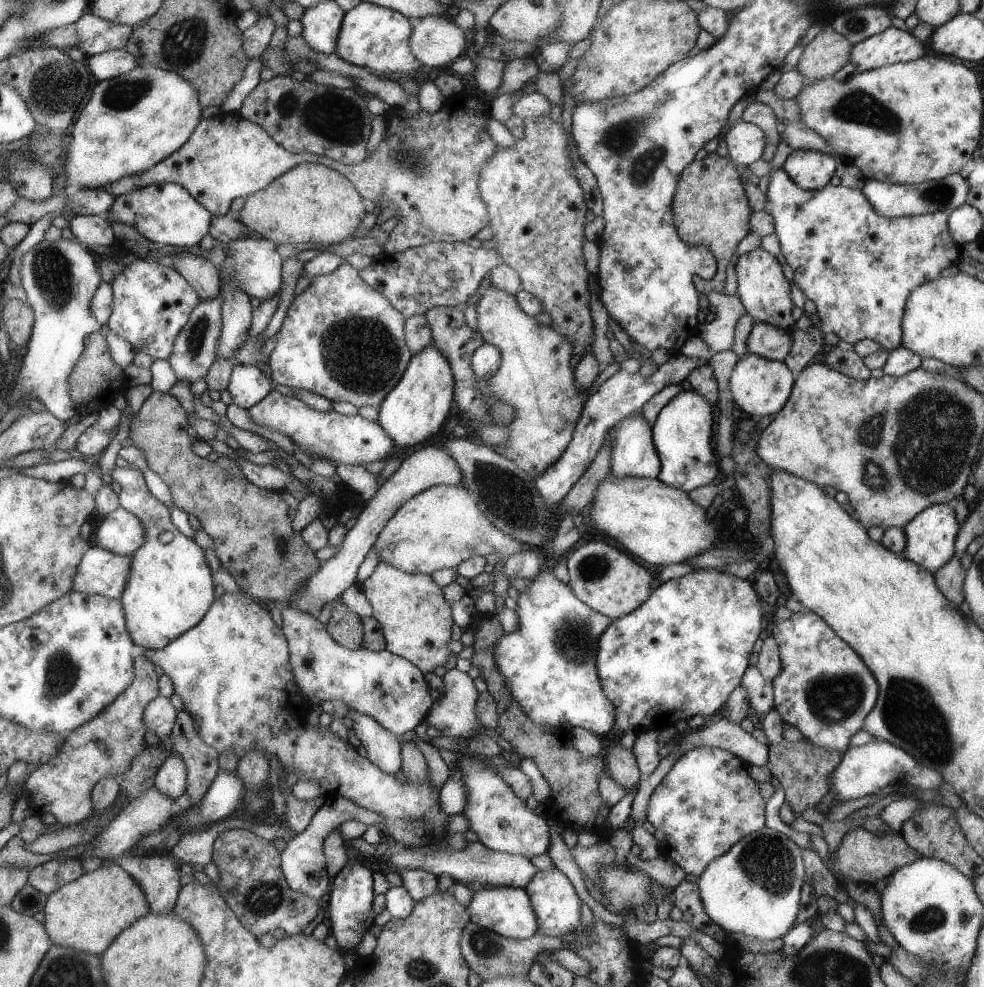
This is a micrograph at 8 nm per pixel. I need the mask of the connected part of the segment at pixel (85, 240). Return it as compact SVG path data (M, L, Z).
M79 215L69 221L69 228L73 232L74 238L88 248L93 248L93 246L111 247L116 240L113 225L107 216Z

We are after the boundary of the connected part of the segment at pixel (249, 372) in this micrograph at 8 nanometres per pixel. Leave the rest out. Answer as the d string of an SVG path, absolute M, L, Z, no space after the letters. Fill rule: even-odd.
M232 365L227 381L226 391L230 394L231 403L239 408L249 409L269 393L272 384L265 373L251 365Z

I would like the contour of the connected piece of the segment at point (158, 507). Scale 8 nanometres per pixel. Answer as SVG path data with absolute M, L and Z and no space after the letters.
M115 466L109 474L111 479L120 485L119 496L122 507L136 516L144 528L144 543L137 547L131 555L131 570L125 592L121 598L126 612L128 633L131 634L131 638L141 649L158 651L188 631L192 626L197 625L209 610L214 602L213 598L215 598L211 572L205 564L205 558L203 558L203 552L199 550L199 546L193 540L189 540L189 537L185 538L175 528L169 519L170 510L149 493L140 469Z

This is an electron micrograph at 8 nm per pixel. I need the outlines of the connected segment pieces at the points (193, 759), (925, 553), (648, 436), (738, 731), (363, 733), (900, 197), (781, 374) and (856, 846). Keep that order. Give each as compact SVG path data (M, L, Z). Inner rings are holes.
M183 709L176 710L169 738L170 752L176 754L186 768L184 792L191 799L191 805L196 805L215 778L219 754L197 736L193 720Z
M953 503L928 506L909 524L902 527L905 533L905 544L901 555L933 574L955 556L954 538L958 534L958 528L959 525L953 513Z
M642 413L627 415L605 434L610 446L610 472L615 477L645 477L655 479L661 469L661 459L654 447L653 430Z
M726 718L717 720L707 727L695 729L678 745L683 745L686 752L700 746L723 749L738 755L748 765L766 766L769 756L768 745L757 742L739 723Z
M350 707L347 708L346 716L353 720L351 729L365 749L366 757L385 774L395 778L401 775L399 737L379 726L375 719Z
M953 173L938 181L923 181L913 184L889 184L878 180L865 180L860 188L866 195L874 211L885 218L908 217L911 215L922 215L935 211L947 211L950 213L958 206L965 203L968 191L968 182L959 173Z
M746 353L732 368L728 388L737 408L746 415L760 418L768 414L777 414L786 404L790 390L794 386L797 374L792 372L783 361L763 358L761 355Z
M857 828L848 830L841 838L839 845L834 852L830 853L828 868L830 873L834 875L837 871L843 878L857 882L857 884L870 885L883 878L885 874L891 874L892 870L900 866L910 864L915 859L920 858L921 854L915 852L913 848L907 846L904 838L900 833L891 832L889 829L884 835L875 835L871 830Z

